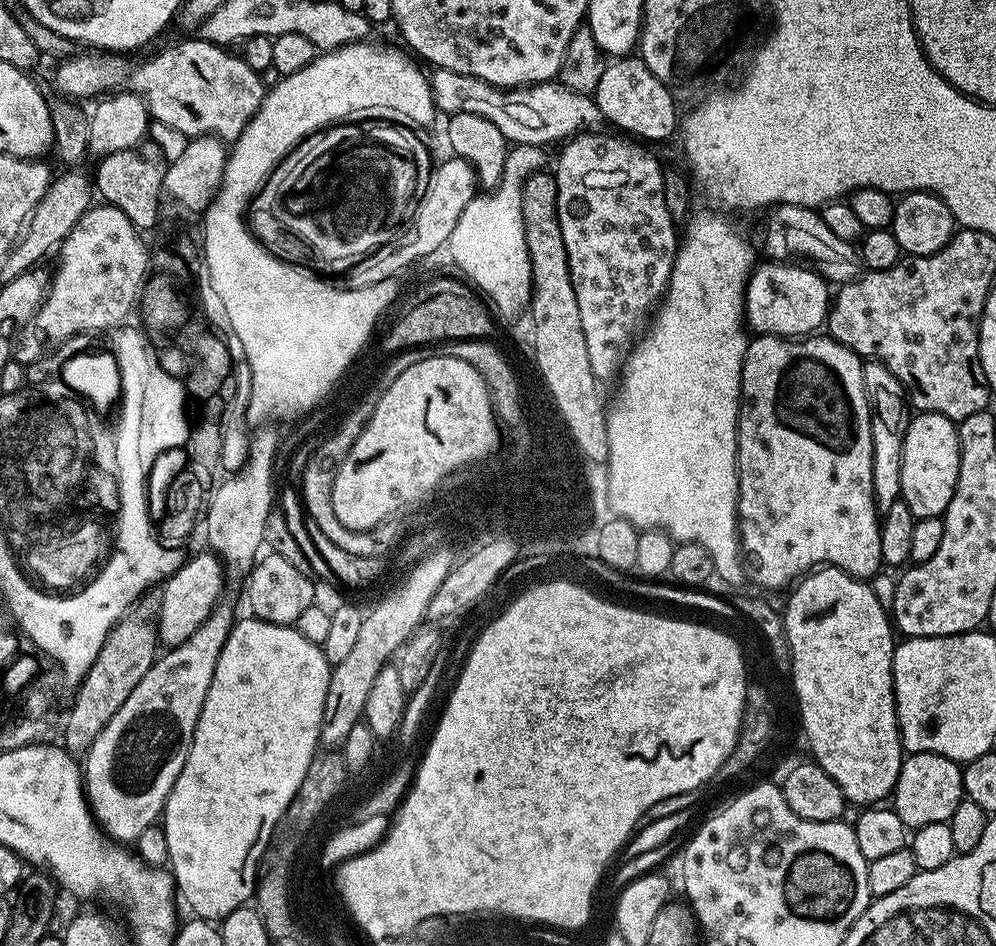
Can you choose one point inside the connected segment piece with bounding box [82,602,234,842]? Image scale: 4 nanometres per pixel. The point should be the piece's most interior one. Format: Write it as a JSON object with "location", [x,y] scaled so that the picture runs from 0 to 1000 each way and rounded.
{"location":[130,814]}

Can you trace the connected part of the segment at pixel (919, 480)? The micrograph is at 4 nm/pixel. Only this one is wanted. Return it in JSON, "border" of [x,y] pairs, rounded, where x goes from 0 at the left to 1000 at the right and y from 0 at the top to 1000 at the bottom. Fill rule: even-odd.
{"border":[[[925,436],[912,445],[910,463],[906,471],[906,518],[904,523],[914,535],[921,550],[935,545],[947,547],[954,526],[962,514],[964,468],[960,458],[961,445],[946,438]]]}

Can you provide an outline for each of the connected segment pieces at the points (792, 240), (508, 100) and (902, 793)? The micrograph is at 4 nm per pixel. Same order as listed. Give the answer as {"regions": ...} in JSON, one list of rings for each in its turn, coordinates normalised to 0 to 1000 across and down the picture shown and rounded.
{"regions":[[[[780,216],[770,225],[771,234],[767,237],[767,262],[772,266],[772,272],[779,273],[783,262],[792,266],[792,272],[814,281],[836,301],[852,300],[865,291],[865,280],[860,259],[845,256],[825,235],[822,223],[809,218],[796,216]]],[[[435,71],[433,75],[434,107],[438,109],[443,119],[450,123],[480,121],[480,125],[489,125],[491,129],[496,129],[496,133],[500,133],[500,137],[504,137],[504,142],[510,149],[518,154],[529,154],[537,159],[543,154],[553,154],[552,152],[561,153],[576,144],[601,136],[604,131],[602,117],[593,100],[578,98],[561,87],[531,89],[528,93],[508,94],[498,93],[492,87],[484,87],[482,82],[472,82],[472,78],[460,78],[460,74]]],[[[918,796],[909,798],[894,850],[902,865],[906,865],[909,875],[919,877],[934,873],[934,869],[950,871],[967,845],[968,818],[963,807],[942,796]]]]}

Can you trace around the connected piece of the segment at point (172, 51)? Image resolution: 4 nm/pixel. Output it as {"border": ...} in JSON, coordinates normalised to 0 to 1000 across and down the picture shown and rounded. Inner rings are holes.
{"border":[[[204,40],[185,42],[182,47],[173,47],[165,51],[154,63],[134,71],[127,86],[128,96],[142,103],[149,111],[149,122],[153,127],[171,133],[171,137],[179,137],[184,144],[218,144],[221,149],[235,150],[243,142],[243,137],[255,125],[255,121],[265,107],[267,89],[264,89],[262,77],[251,74],[247,70],[244,58],[237,59],[228,50],[213,47]]]}

